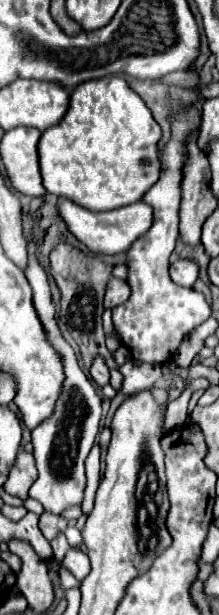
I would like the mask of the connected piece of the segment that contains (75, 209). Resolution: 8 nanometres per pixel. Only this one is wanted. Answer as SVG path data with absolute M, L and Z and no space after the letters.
M62 200L58 204L58 212L66 222L68 230L94 254L118 254L130 248L130 244L142 236L152 224L152 208L144 202L136 202L130 206L122 206L110 212L92 212L70 200Z

